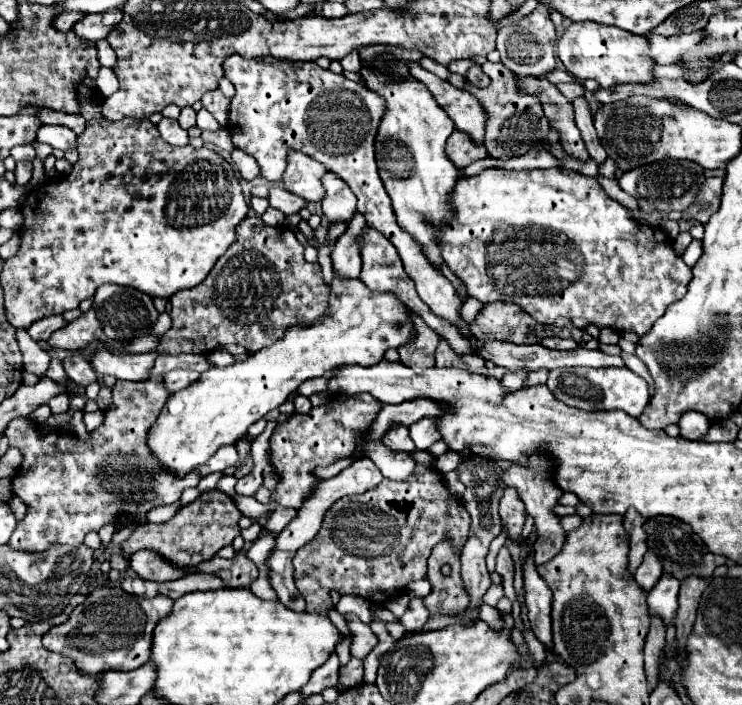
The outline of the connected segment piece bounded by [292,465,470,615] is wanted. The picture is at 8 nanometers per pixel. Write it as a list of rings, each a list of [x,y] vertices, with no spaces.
[[[418,465],[418,477],[414,477],[414,481],[398,483],[382,479],[378,487],[370,489],[364,495],[338,499],[330,507],[330,511],[324,513],[322,527],[316,533],[314,541],[298,549],[292,559],[294,581],[298,591],[306,599],[306,611],[328,615],[328,611],[334,607],[330,597],[332,589],[336,589],[340,595],[358,595],[378,605],[384,605],[390,597],[394,597],[392,593],[402,593],[410,581],[426,577],[426,559],[432,547],[442,537],[454,537],[458,545],[464,545],[468,537],[468,527],[470,515],[466,513],[464,505],[448,493],[442,473],[424,465]]]

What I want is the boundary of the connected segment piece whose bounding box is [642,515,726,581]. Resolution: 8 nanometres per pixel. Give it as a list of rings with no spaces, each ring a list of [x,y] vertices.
[[[658,515],[658,517],[650,517],[642,527],[648,533],[648,541],[646,541],[648,549],[654,551],[654,555],[662,561],[664,571],[670,573],[672,577],[676,577],[678,581],[684,581],[690,575],[696,575],[696,577],[712,577],[714,569],[726,563],[726,557],[724,555],[714,555],[706,547],[706,543],[692,531],[692,527],[686,525],[680,519]]]

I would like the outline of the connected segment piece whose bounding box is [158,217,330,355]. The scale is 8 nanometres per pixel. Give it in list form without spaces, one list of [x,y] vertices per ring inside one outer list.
[[[246,217],[236,229],[236,241],[216,261],[208,277],[200,285],[182,289],[170,297],[172,327],[164,333],[158,351],[170,355],[206,353],[228,343],[238,343],[254,353],[282,339],[286,329],[300,323],[310,325],[318,321],[328,311],[328,299],[330,285],[322,277],[320,263],[308,263],[304,259],[304,245],[296,239],[294,231],[284,225],[270,227],[260,217]]]

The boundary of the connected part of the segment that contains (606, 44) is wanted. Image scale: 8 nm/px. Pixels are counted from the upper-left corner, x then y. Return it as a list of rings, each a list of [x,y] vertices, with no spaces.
[[[572,23],[558,41],[558,57],[564,63],[566,71],[578,81],[594,79],[604,89],[614,89],[622,83],[646,85],[654,81],[652,69],[656,61],[650,57],[648,39],[618,27],[598,23]]]

